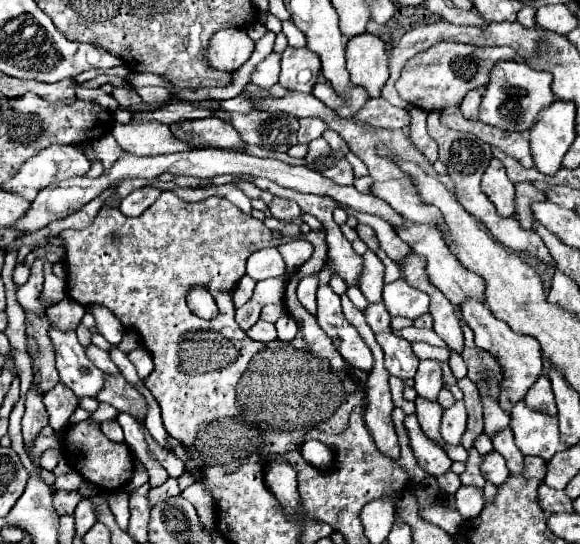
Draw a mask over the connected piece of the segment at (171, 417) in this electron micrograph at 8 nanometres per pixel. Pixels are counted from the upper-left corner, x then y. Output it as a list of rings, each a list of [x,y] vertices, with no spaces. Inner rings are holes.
[[[162,190],[158,200],[138,218],[126,218],[118,208],[100,208],[90,226],[84,230],[62,230],[60,240],[66,246],[66,282],[72,300],[82,306],[106,306],[126,330],[138,334],[144,348],[152,354],[154,372],[144,384],[160,404],[166,432],[196,456],[204,454],[204,446],[212,446],[216,436],[232,436],[236,424],[240,424],[236,422],[236,418],[240,418],[240,406],[236,404],[246,400],[246,378],[262,376],[264,350],[264,344],[248,338],[236,324],[232,292],[244,276],[246,258],[260,248],[280,246],[284,238],[274,238],[264,222],[242,214],[226,198],[210,196],[200,202],[184,202],[172,190]],[[192,286],[204,286],[212,292],[220,312],[214,320],[202,322],[188,310],[186,296]],[[196,330],[216,330],[216,334],[224,334],[224,338],[236,346],[236,362],[228,362],[228,366],[220,366],[220,370],[208,370],[208,374],[188,374],[188,370],[180,370],[180,342],[184,342],[184,334],[196,334]]]

